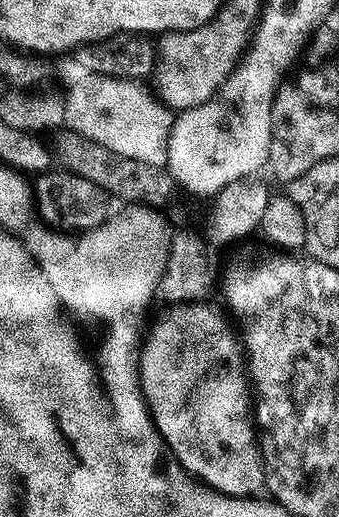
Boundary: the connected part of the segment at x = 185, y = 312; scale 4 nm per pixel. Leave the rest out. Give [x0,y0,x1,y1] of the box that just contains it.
[137,305,264,497]

